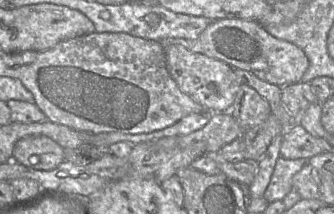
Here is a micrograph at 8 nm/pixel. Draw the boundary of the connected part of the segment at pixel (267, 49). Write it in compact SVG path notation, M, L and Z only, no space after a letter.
M215 20L196 39L166 38L159 43L164 49L170 45L182 45L192 52L221 60L233 69L246 70L279 87L300 82L309 67L309 60L301 48L271 36L255 20Z

